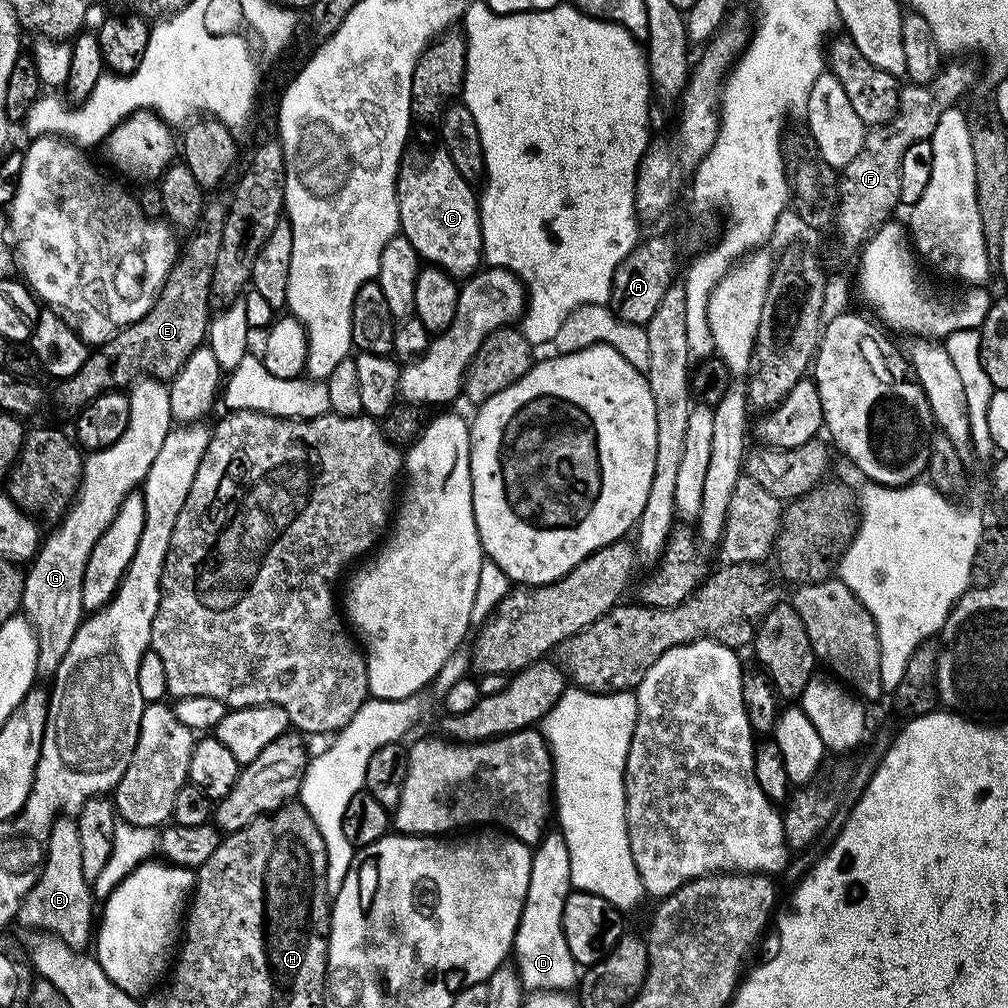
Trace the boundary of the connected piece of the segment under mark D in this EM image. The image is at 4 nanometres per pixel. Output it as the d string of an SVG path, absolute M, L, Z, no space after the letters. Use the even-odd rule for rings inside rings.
M549 830L532 854L530 886L513 944L512 956L525 991L569 991L577 985L578 965L570 954L561 924L564 904L571 891L570 850L566 850L566 838L559 830Z

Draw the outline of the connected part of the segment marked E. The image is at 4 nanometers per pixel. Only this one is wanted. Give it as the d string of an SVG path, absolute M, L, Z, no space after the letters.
M209 199L204 206L204 215L198 227L191 233L188 245L183 245L182 251L176 257L176 265L170 270L166 282L160 291L160 297L154 302L151 310L141 320L134 322L129 328L121 330L114 339L107 344L99 345L89 355L85 364L77 373L68 379L61 379L56 384L56 400L71 414L79 413L87 408L90 401L104 392L124 390L133 380L141 374L152 376L156 380L171 382L183 364L194 354L196 348L205 343L208 335L210 311L208 312L208 300L213 299L212 294L212 267L218 262L218 250L224 233L224 219L228 216L225 201Z

